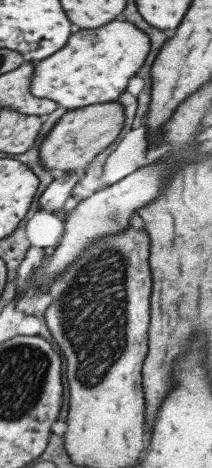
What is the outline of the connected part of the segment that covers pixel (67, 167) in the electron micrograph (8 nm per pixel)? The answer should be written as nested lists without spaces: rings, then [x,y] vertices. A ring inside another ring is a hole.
[[[100,103],[67,110],[45,136],[39,148],[40,164],[54,175],[75,171],[80,173],[107,147],[117,139],[124,125],[122,103]]]

